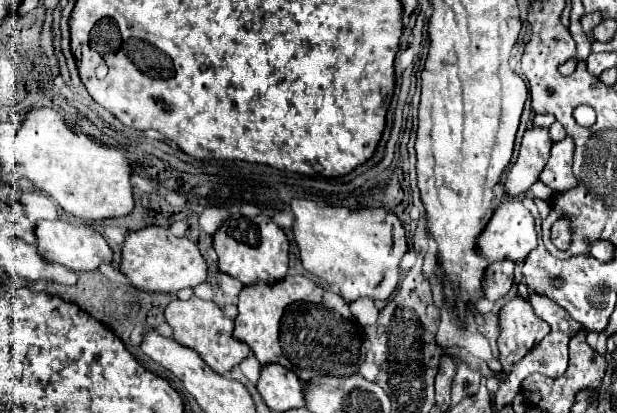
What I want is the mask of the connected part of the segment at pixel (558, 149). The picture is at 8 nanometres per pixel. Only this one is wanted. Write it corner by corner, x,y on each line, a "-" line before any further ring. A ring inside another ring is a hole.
569,137
553,143
553,147
551,147
549,161
539,179
553,191
565,191
565,189
573,187
573,179
575,179
571,173
573,149
575,149
575,143

